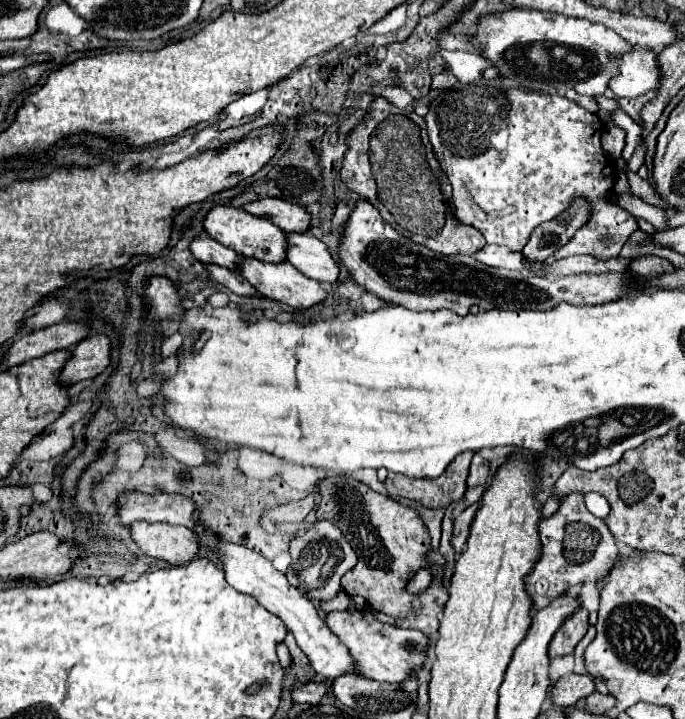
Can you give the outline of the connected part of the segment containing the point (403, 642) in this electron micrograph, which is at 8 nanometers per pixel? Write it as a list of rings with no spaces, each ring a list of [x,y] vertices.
[[[334,611],[326,617],[328,627],[334,635],[350,649],[356,665],[360,665],[360,673],[374,681],[400,683],[406,681],[412,673],[416,673],[428,659],[428,635],[418,629],[402,629],[396,625],[380,623],[372,613],[364,611]]]

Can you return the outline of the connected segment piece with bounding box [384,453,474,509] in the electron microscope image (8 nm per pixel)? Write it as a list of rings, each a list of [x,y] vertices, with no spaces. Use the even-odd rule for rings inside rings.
[[[460,453],[448,469],[436,479],[408,479],[398,473],[388,473],[384,481],[384,493],[388,497],[406,497],[424,507],[448,507],[452,501],[462,501],[466,491],[468,467],[474,453]]]

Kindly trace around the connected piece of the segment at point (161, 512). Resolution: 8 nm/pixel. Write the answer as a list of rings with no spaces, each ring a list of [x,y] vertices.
[[[126,493],[120,497],[118,513],[122,523],[132,525],[134,521],[148,523],[168,523],[194,527],[198,523],[196,503],[184,495],[144,495],[144,493]]]

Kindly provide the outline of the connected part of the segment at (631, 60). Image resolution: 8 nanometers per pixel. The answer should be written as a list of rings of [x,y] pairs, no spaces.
[[[634,49],[624,57],[616,57],[620,75],[610,81],[610,89],[616,97],[638,97],[646,91],[654,91],[660,83],[660,71],[654,51]]]

